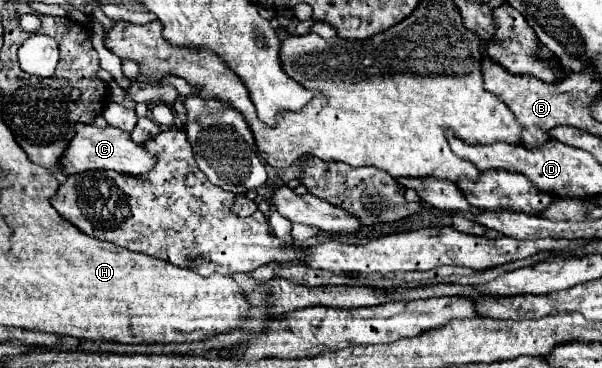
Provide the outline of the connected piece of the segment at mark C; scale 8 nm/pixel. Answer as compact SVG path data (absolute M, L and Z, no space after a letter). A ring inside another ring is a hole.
M76 124L76 136L72 138L72 144L68 144L68 150L62 158L62 170L64 174L78 174L86 170L114 170L128 176L146 176L150 168L156 164L156 156L148 152L142 144L136 144L130 134L122 128L96 128L92 124Z

